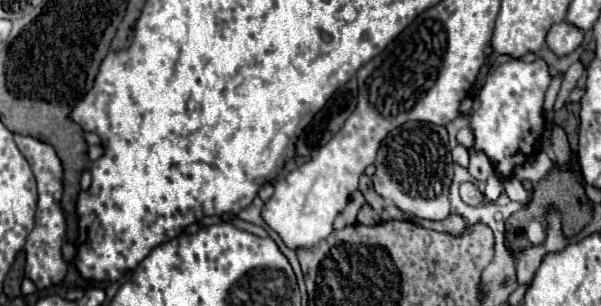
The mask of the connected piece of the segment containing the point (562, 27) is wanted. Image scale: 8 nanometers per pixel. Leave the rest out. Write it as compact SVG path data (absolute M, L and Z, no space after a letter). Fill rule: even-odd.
M558 22L548 30L546 36L546 44L558 54L558 56L566 56L570 52L574 52L584 40L584 30L576 28L570 22Z

